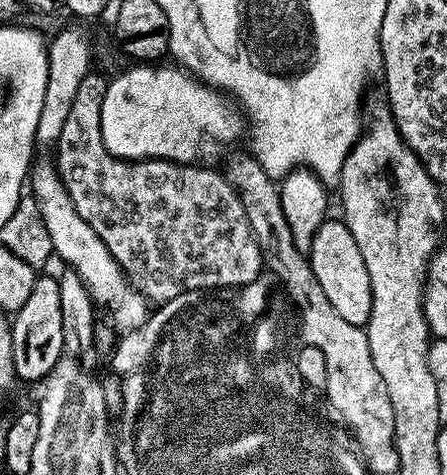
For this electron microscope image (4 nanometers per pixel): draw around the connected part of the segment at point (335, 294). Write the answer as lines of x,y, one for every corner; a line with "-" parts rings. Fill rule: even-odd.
327,218
316,229
308,252
310,268
312,273
316,273
316,281
320,281
320,289
324,289
324,297
332,301
340,317
352,325
365,328
372,313
372,285
368,281
368,269
364,265
364,257
360,257
360,245
356,245
356,237
352,237
345,222
335,219

